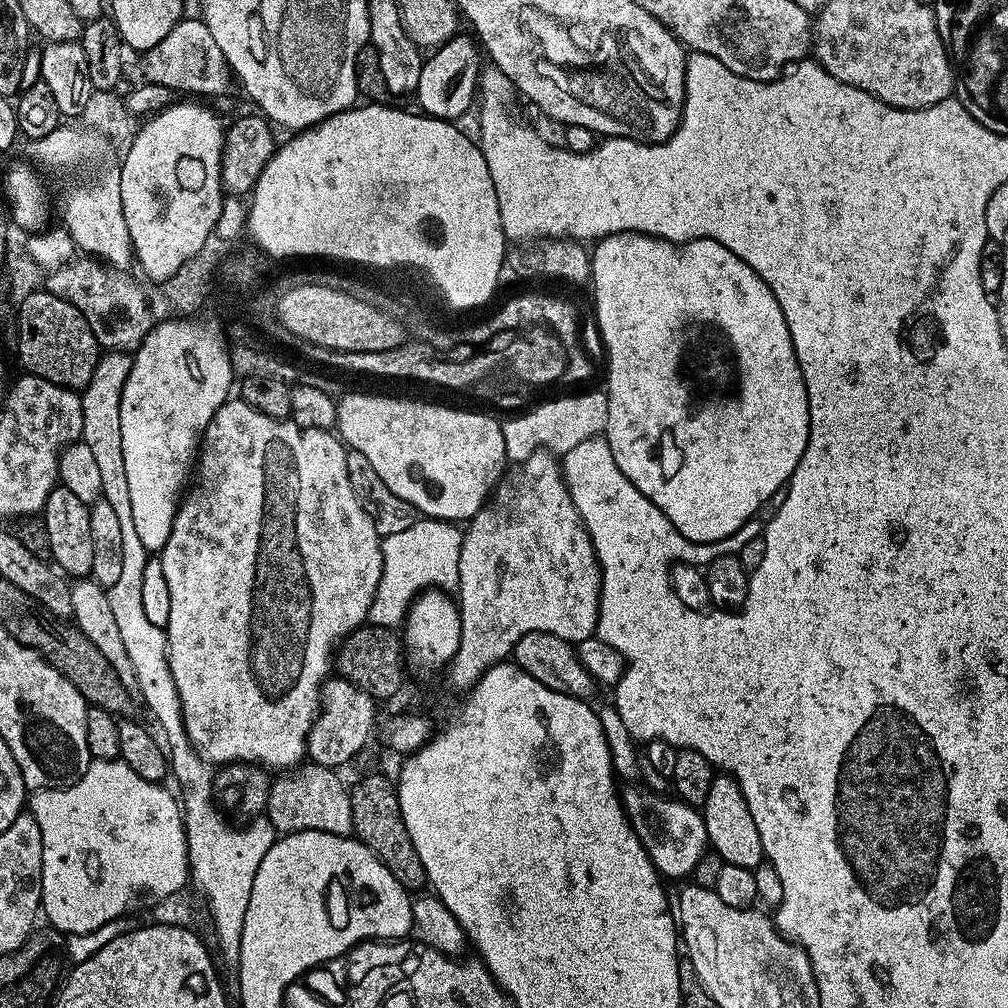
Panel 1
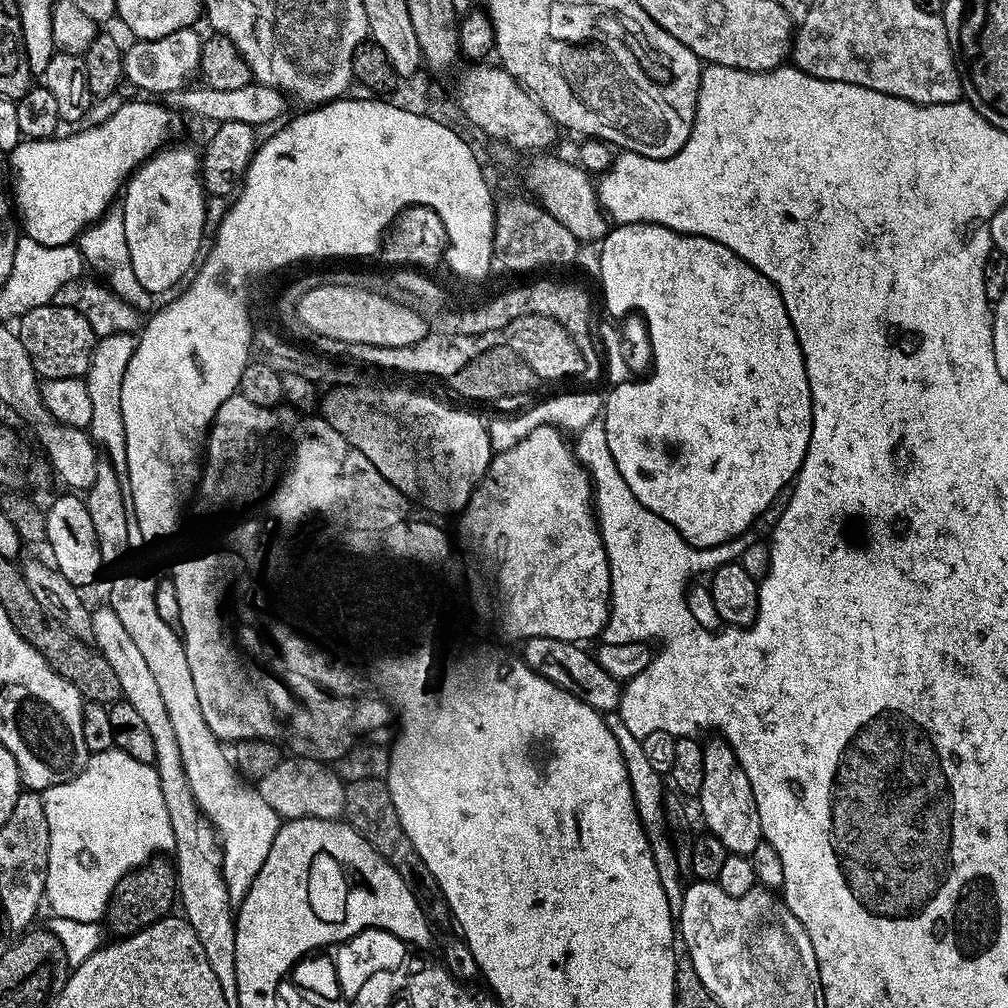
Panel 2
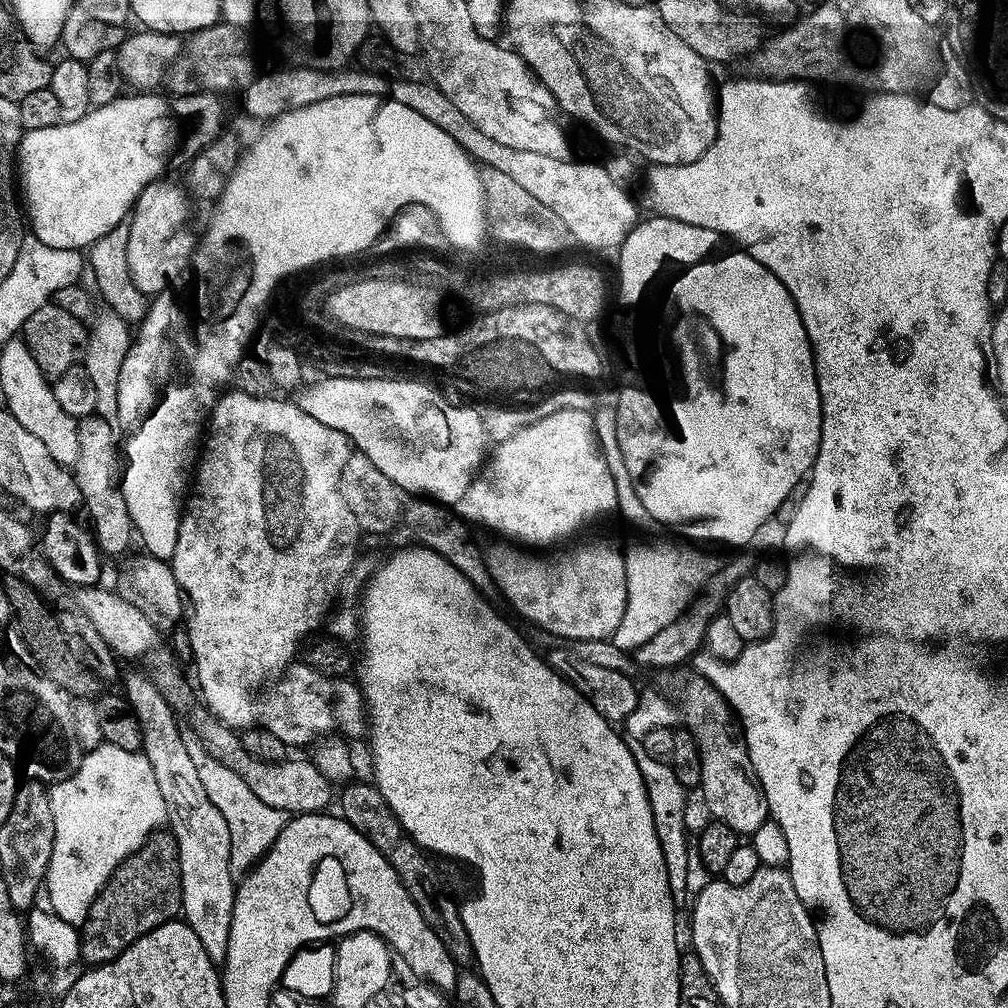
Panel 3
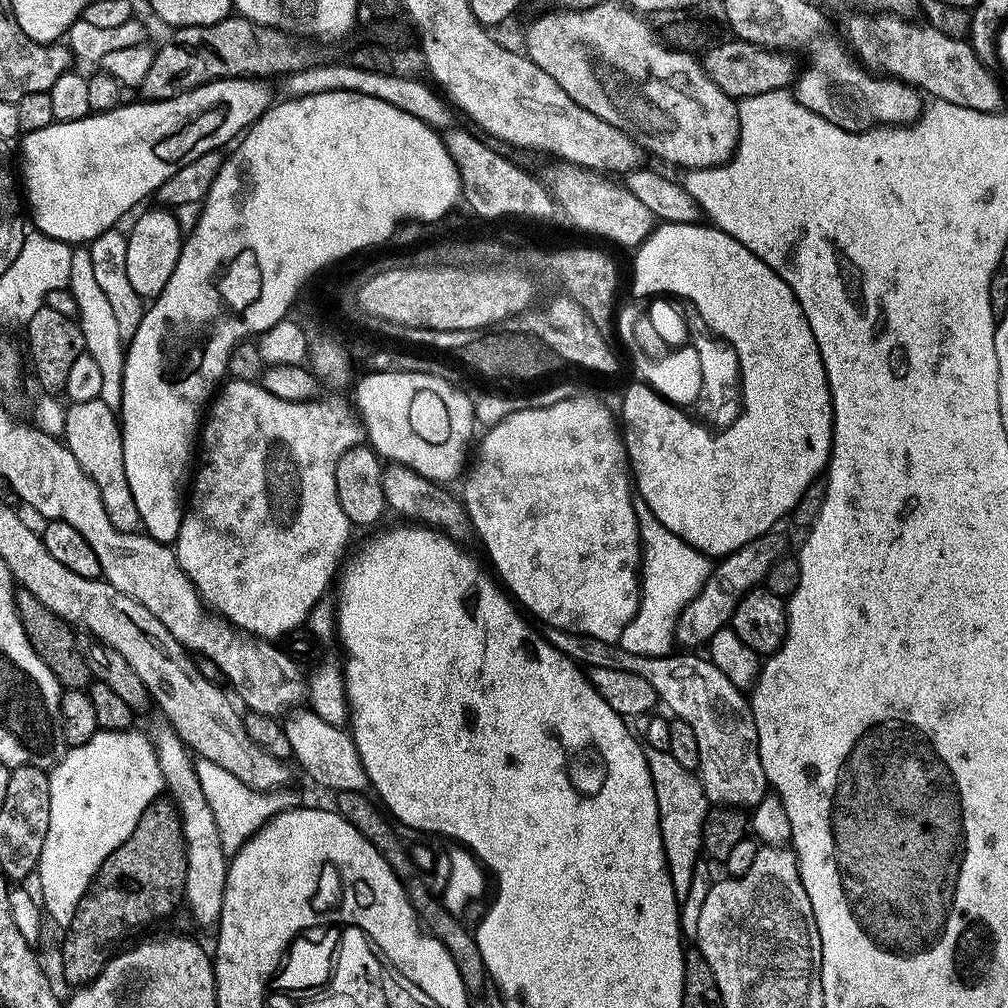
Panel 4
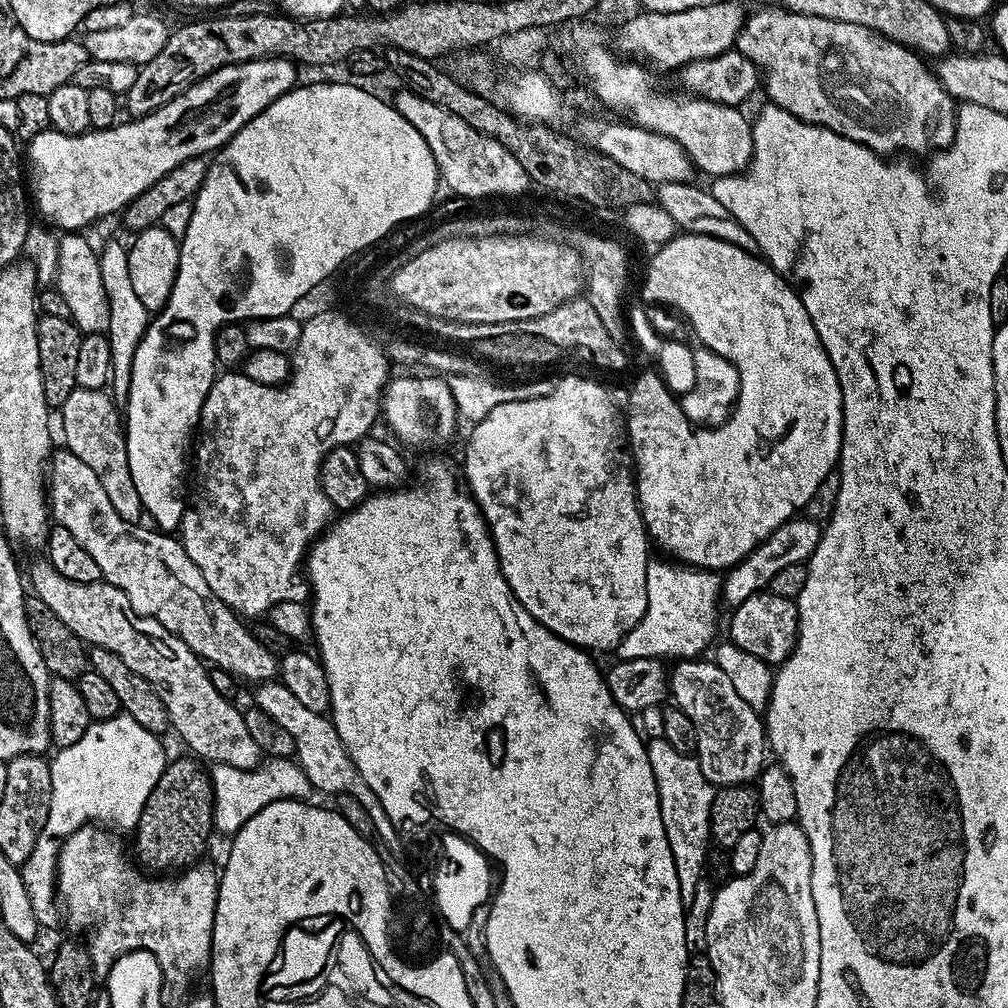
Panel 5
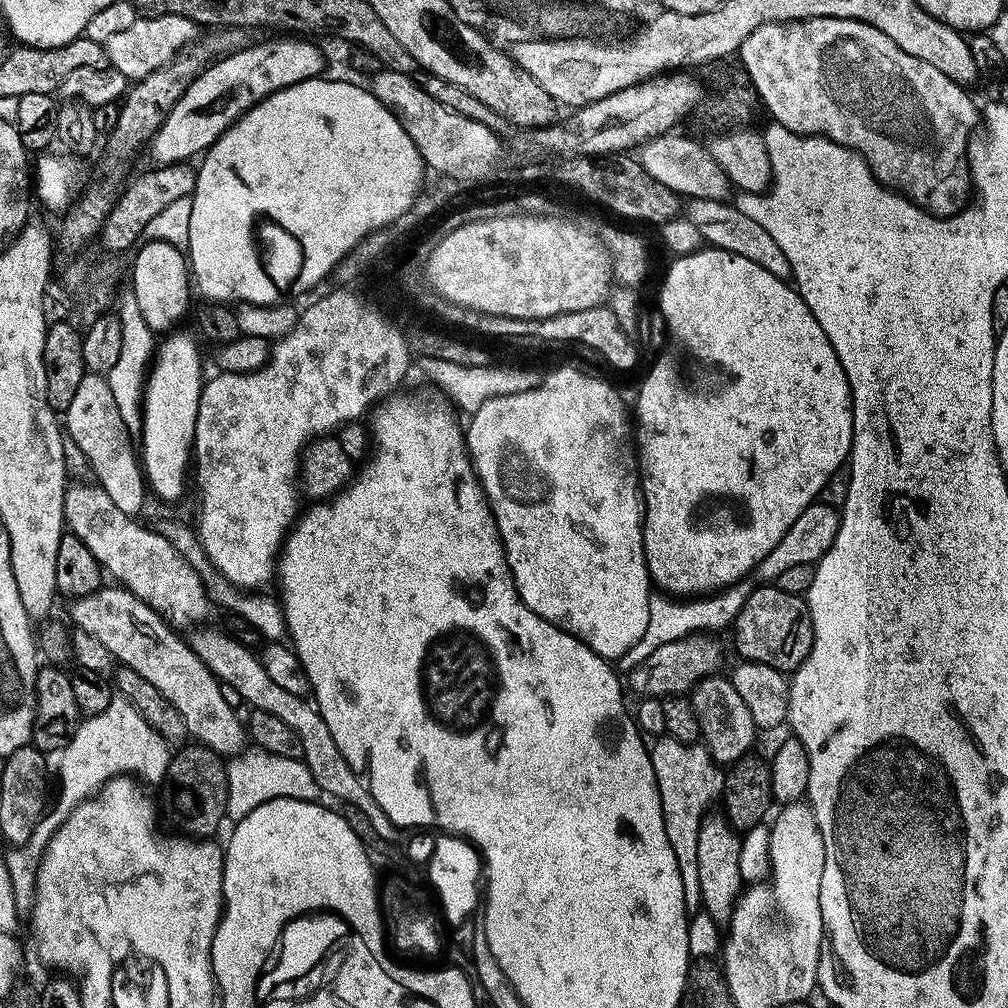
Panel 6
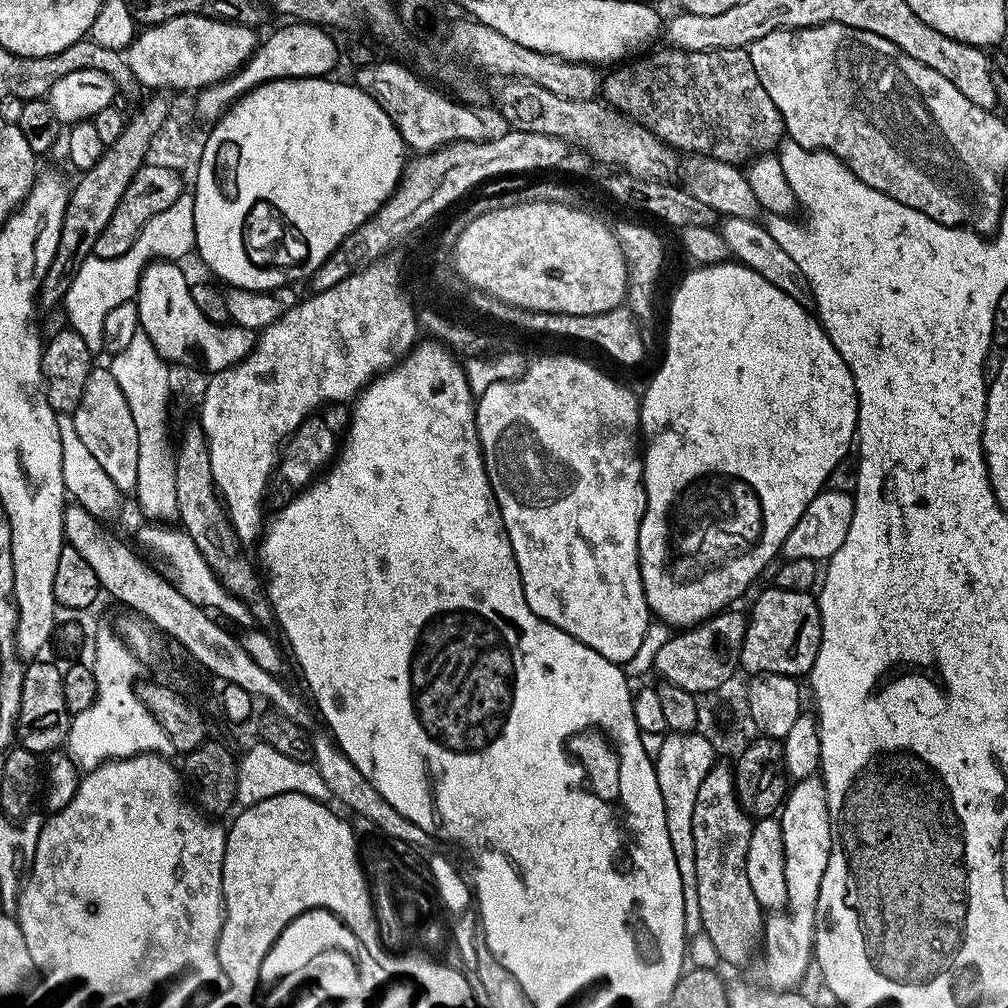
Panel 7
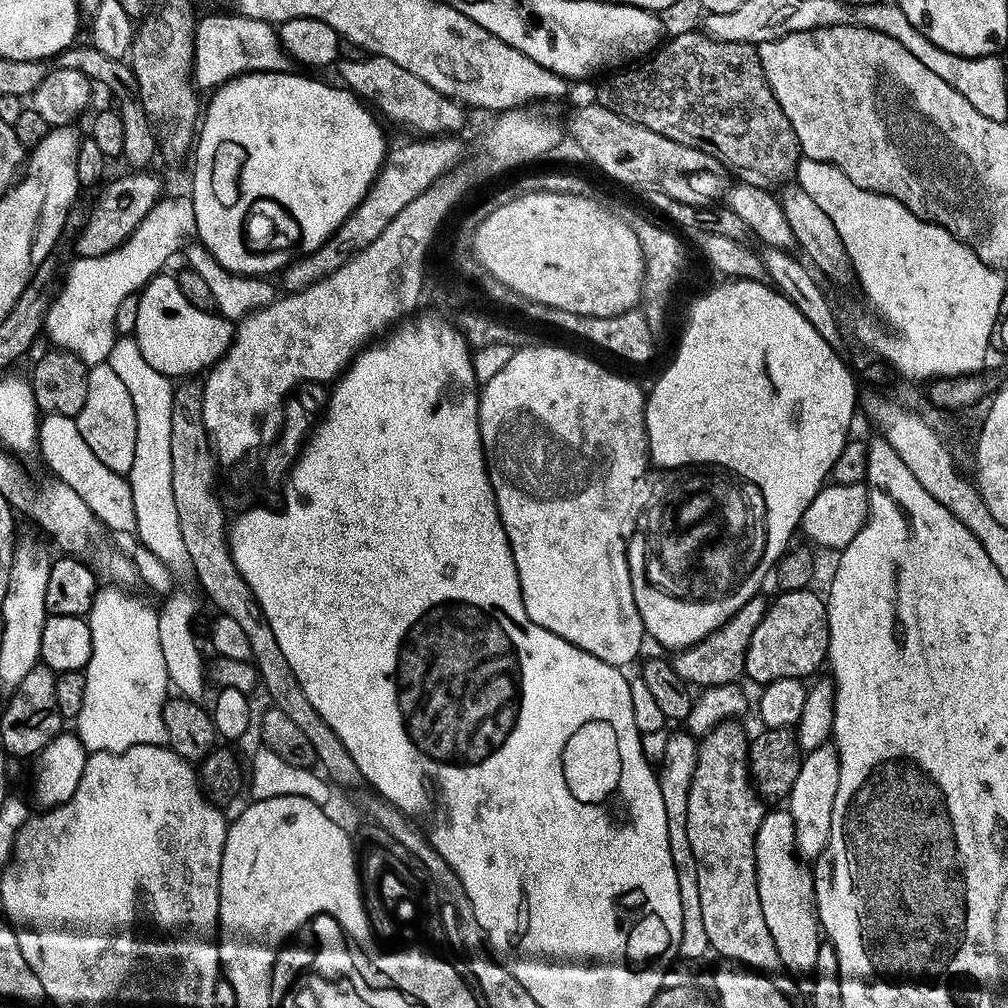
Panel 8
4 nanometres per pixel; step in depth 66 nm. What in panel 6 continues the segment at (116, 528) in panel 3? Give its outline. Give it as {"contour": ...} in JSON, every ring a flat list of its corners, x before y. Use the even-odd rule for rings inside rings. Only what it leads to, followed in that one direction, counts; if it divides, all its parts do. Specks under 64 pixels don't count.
{"contour":[[85,374,74,393,73,401,62,414,62,424,67,439,75,442,78,450,82,450,85,465,89,469,92,467,92,472,96,475,95,483,123,514,139,517,139,512,144,508,144,495,147,497,150,489,144,479,133,433,122,414,118,414,118,402,114,402,114,393,110,391,103,375]]}

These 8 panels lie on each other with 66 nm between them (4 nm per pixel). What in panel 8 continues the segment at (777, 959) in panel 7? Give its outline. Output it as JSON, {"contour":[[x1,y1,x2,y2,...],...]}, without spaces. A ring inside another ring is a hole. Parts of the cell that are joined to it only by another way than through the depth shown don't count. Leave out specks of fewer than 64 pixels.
{"contour":[[835,747,816,748,801,759,792,792,787,796,786,810,792,815,794,822,796,850,805,861,815,861,824,855,824,849,828,847,832,825,832,803,834,794,838,794,839,769,840,757,837,756]]}

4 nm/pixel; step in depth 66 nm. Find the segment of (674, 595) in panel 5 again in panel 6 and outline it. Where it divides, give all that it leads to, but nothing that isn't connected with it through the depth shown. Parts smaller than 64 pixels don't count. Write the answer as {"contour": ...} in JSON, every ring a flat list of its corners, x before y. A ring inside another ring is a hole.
{"contour":[[749,582,734,584,729,588,721,589,717,593,707,596,699,596,687,600,681,600,662,594,655,595,651,600,650,614,648,615,646,632,634,646,621,656,618,666,621,671,629,672,644,664,650,654,654,654,659,646,667,642,674,642,688,635,704,634,707,632,719,632,718,630,731,627,736,616,746,604,746,600,753,593,755,585]]}

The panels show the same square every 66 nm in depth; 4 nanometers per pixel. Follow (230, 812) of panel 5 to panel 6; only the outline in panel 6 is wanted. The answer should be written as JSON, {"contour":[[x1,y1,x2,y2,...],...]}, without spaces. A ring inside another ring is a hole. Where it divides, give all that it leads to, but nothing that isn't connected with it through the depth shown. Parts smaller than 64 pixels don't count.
{"contour":[[257,746,245,747,234,758,227,761,228,765,228,814,227,819,235,822,250,814,262,802,277,800,289,796,295,800,316,800,321,790,315,784,310,770,303,759,291,760,268,753]]}

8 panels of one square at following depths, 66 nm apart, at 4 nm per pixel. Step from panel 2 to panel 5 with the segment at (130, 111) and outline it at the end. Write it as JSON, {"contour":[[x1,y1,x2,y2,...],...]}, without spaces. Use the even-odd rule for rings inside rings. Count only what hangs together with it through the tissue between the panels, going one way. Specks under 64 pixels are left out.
{"contour":[[267,56,222,66,190,85,185,92,178,94,178,98,166,102,166,106,145,116,125,119,125,124,118,122,109,128,89,130,82,135,66,135,49,128,28,142,28,152,26,148,26,164,30,166,32,188,30,182,29,185,31,193,32,190,34,192,32,200,35,209,37,206,46,219,64,232,81,231,84,229,82,227,98,218,123,211,135,196,158,182,158,178,170,174,174,166,182,166,182,162,195,156,207,157,223,148,230,137,238,134,246,122,266,110,270,102,282,98,282,94,297,87,296,71,297,65,285,56]]}

